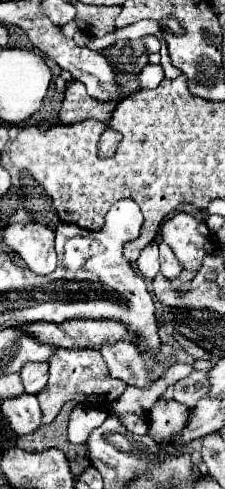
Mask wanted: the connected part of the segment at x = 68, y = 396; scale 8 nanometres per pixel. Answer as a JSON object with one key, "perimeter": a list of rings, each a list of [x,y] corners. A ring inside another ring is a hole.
{"perimeter":[[[58,349],[50,357],[50,379],[48,385],[36,395],[42,409],[42,421],[52,423],[68,401],[76,403],[114,403],[126,389],[126,383],[112,379],[100,351],[66,351]]]}

